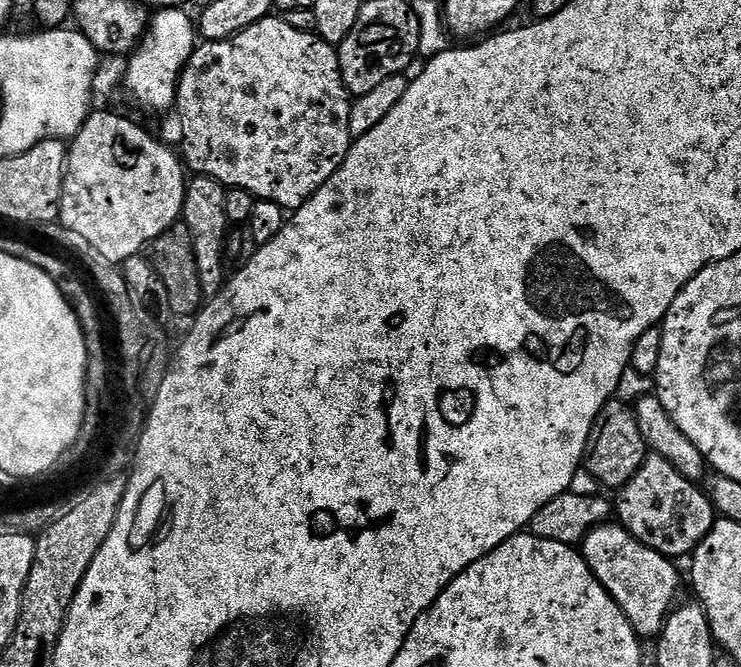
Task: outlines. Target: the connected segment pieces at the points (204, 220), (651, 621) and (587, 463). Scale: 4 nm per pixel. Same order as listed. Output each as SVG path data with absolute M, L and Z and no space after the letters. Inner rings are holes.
M193 175L187 181L184 189L182 223L190 230L194 242L201 293L208 298L217 296L226 283L224 245L230 231L230 225L226 218L226 189L224 185L209 176Z
M619 523L599 524L582 541L582 555L598 578L602 587L614 598L614 602L626 614L630 626L641 638L659 637L664 630L664 621L677 603L676 591L680 588L680 576L671 559L647 548L638 538L634 538Z
M613 398L604 405L590 430L582 468L602 487L619 490L626 486L626 482L630 482L630 478L634 478L649 455L648 443L642 438L642 430L638 430L635 411L629 405L627 408L620 398Z

